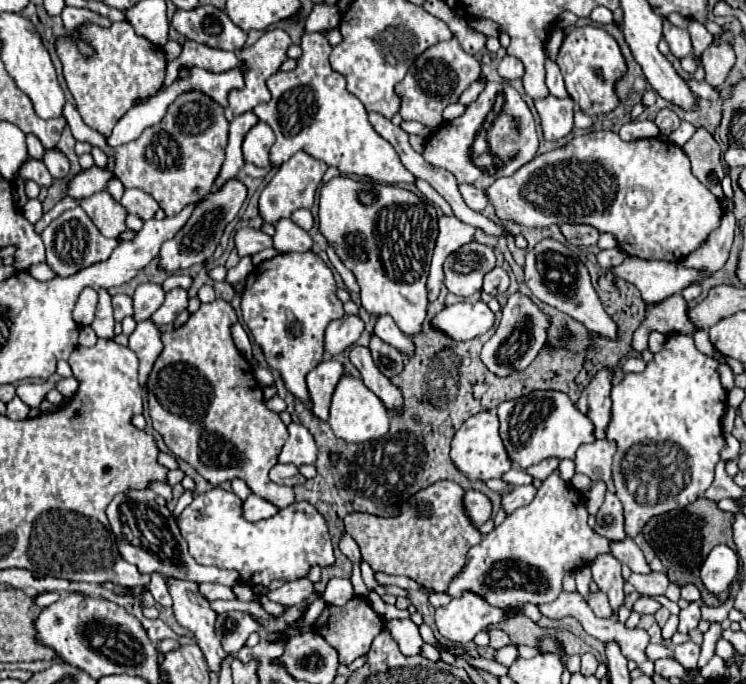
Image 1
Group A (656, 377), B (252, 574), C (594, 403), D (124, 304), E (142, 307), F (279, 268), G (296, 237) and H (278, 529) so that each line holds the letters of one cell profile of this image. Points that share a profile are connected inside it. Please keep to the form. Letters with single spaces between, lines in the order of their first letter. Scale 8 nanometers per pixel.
A
B H
C
D
E
F
G

